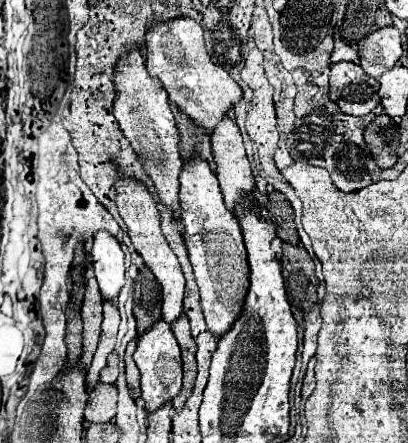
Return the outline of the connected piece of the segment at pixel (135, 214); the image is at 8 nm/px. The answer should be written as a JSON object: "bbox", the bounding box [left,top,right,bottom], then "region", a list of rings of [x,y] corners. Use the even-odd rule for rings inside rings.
{"bbox":[116,180,186,324],"region":[[[120,180],[116,184],[116,192],[118,192],[116,206],[118,206],[122,220],[128,226],[128,236],[130,236],[136,252],[142,256],[142,260],[146,262],[146,266],[152,270],[152,274],[156,276],[156,280],[162,286],[162,320],[168,324],[174,324],[184,312],[182,298],[184,298],[186,280],[184,280],[184,274],[182,274],[182,268],[180,268],[176,254],[170,250],[170,246],[168,246],[168,242],[160,230],[160,224],[158,224],[160,216],[156,210],[156,202],[148,194],[144,184],[134,182],[134,180]]]}

